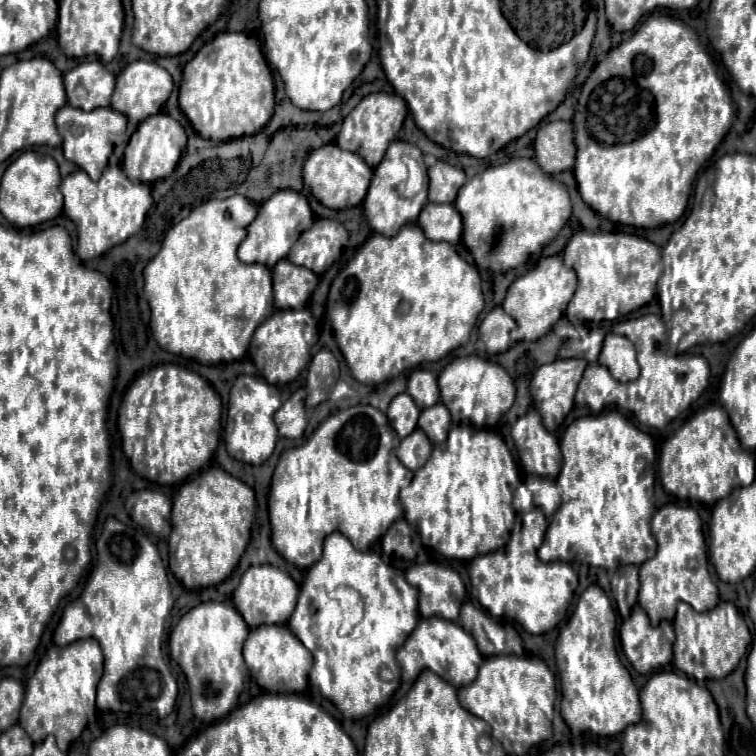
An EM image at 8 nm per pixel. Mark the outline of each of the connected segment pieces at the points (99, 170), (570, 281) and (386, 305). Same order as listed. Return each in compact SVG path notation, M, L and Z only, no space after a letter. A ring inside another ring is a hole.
M65 105L63 109L59 109L57 117L57 129L59 135L63 137L63 153L69 161L77 163L83 171L87 171L87 175L97 181L101 177L105 167L112 154L120 161L123 161L124 150L129 141L127 137L116 137L117 133L123 133L127 129L128 121L125 115L121 115L119 111L113 111L111 107L105 109L97 109L97 111L81 111L75 107ZM73 127L79 127L81 131L75 133ZM119 140L119 141L118 141Z
M559 255L543 257L531 271L523 277L515 279L507 291L503 301L503 311L509 313L517 321L517 329L513 331L515 341L537 341L549 333L549 329L559 321L565 313L569 299L577 287L577 275L573 269L565 267Z
M405 225L389 239L371 235L347 267L333 279L327 299L327 317L351 375L365 385L385 383L405 369L439 361L469 341L471 329L483 311L481 277L473 265L459 257L453 245L425 239L419 225Z

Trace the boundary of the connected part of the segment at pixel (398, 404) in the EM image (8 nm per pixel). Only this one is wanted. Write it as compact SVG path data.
M399 393L389 409L387 409L387 417L389 417L389 423L393 425L393 429L397 431L397 435L403 439L405 435L409 435L415 427L417 427L417 419L419 419L419 409L417 405L413 403L413 399L409 399L407 393Z

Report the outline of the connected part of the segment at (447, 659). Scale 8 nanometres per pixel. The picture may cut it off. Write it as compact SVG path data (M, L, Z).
M429 617L419 621L415 631L403 643L401 651L397 651L397 661L401 665L401 679L407 683L413 683L423 669L431 669L451 685L463 687L465 683L473 683L483 657L477 649L475 639L459 623L441 617Z

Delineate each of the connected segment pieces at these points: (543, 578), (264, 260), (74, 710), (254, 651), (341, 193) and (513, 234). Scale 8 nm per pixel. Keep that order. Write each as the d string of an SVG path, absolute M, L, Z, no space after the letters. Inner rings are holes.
M531 509L521 517L521 531L509 539L509 543L493 553L477 555L469 566L471 585L479 591L479 603L493 617L507 617L523 625L531 635L553 631L565 617L579 585L577 571L571 563L549 561L543 563L537 557L537 549L543 543L547 519L541 509Z
M291 189L277 191L273 197L261 203L255 221L247 227L247 237L239 245L237 255L243 263L261 263L273 269L277 261L287 257L291 245L297 241L297 235L301 235L301 231L307 231L311 225L313 225L313 213L307 199Z
M79 639L67 647L57 647L52 645L47 650L47 655L41 659L35 675L31 677L26 683L25 701L21 707L21 715L19 715L19 725L25 727L27 735L39 743L43 741L47 735L55 735L57 737L57 747L61 751L67 752L72 744L81 735L81 731L87 727L88 722L94 720L97 711L97 721L99 712L95 704L95 689L97 683L103 675L103 653L101 647L95 639Z
M261 625L253 629L243 645L243 659L251 677L271 693L303 693L307 689L313 655L301 647L301 641L285 625Z
M335 143L311 151L303 167L303 181L311 189L313 197L321 205L335 211L359 205L365 199L365 191L369 189L371 177L373 177L373 169L359 155L353 155L351 151L343 151Z
M521 157L509 159L507 163L497 167L489 167L469 179L465 187L461 187L455 199L455 207L463 217L463 241L471 251L475 263L481 269L489 269L493 273L507 273L527 263L533 253L539 253L547 243L551 243L559 235L559 231L571 217L571 201L565 185L541 171L541 167L537 167L533 159Z

